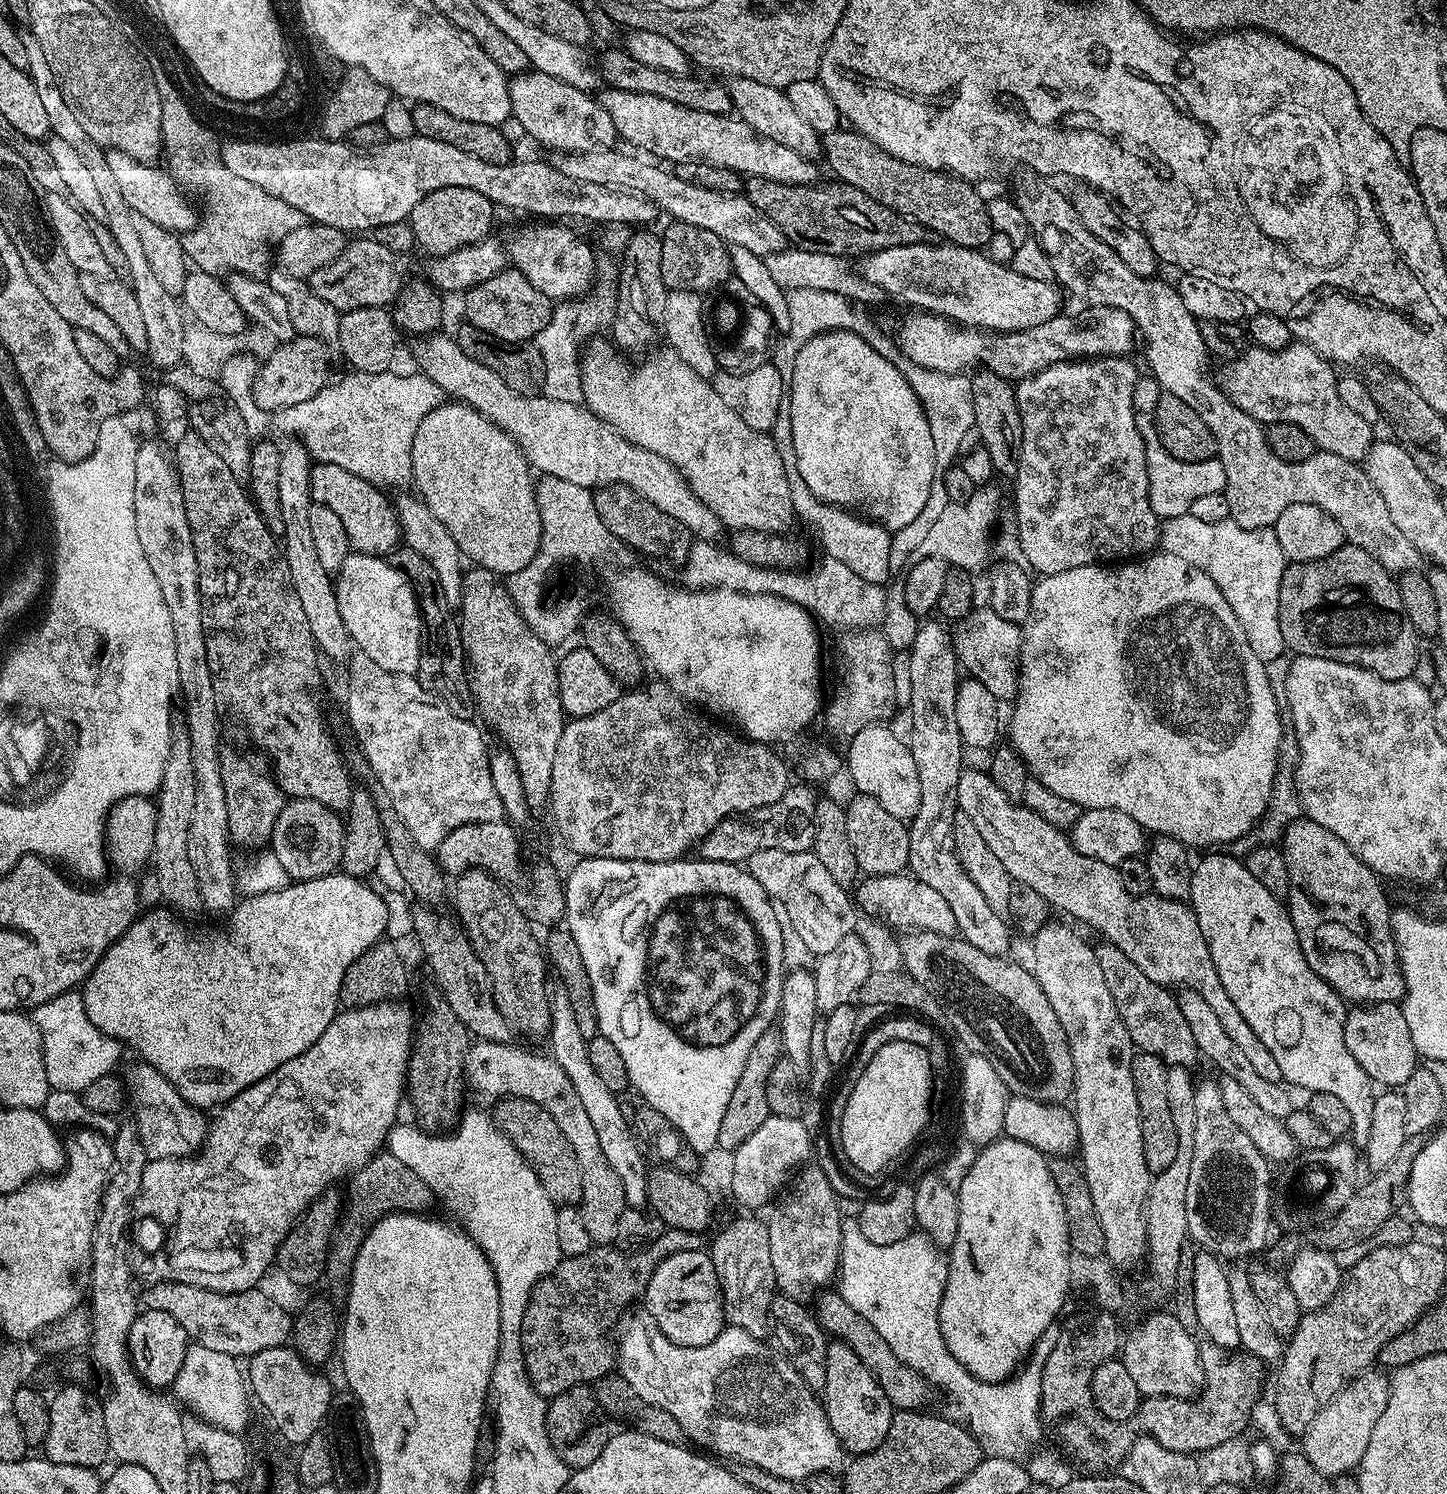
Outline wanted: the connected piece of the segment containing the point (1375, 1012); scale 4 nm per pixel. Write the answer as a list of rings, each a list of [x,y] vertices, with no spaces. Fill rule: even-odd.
[[[1399,1003],[1365,1004],[1351,1009],[1344,1017],[1344,1037],[1346,1050],[1354,1054],[1354,1062],[1366,1070],[1373,1082],[1388,1090],[1399,1089],[1414,1074],[1418,1067],[1418,1057],[1414,1038],[1406,1026],[1406,1014]]]

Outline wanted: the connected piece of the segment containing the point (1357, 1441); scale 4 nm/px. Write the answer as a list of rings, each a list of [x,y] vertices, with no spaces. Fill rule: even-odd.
[[[1383,1371],[1362,1372],[1316,1415],[1312,1425],[1302,1434],[1302,1453],[1314,1469],[1329,1478],[1359,1469],[1362,1454],[1366,1454],[1366,1446],[1370,1446],[1370,1434],[1374,1434],[1374,1422],[1382,1418],[1388,1405],[1389,1391],[1390,1380]]]

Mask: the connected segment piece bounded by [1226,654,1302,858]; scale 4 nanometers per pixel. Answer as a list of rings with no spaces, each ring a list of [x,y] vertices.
[[[1285,654],[1265,663],[1266,678],[1270,678],[1270,691],[1274,694],[1274,702],[1278,702],[1278,718],[1282,726],[1282,738],[1278,742],[1278,763],[1274,774],[1274,786],[1270,790],[1270,802],[1266,810],[1251,830],[1242,838],[1226,845],[1229,856],[1243,858],[1256,848],[1261,846],[1276,846],[1281,843],[1286,826],[1291,820],[1297,819],[1301,815],[1302,809],[1298,803],[1298,797],[1294,791],[1294,773],[1296,763],[1300,761],[1300,751],[1298,750],[1298,738],[1294,734],[1294,722],[1290,714],[1290,702],[1286,698],[1286,678],[1290,675],[1292,656]]]

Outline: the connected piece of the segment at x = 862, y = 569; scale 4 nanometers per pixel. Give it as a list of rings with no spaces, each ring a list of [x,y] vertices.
[[[787,407],[778,410],[778,418],[774,418],[774,426],[770,433],[772,441],[778,446],[778,455],[782,457],[782,466],[786,466],[786,478],[790,482],[790,498],[792,510],[816,531],[820,544],[827,556],[844,563],[849,570],[854,570],[858,578],[866,578],[866,582],[884,586],[893,575],[890,570],[890,542],[892,533],[878,523],[867,518],[861,518],[843,508],[835,508],[832,504],[822,502],[810,494],[810,486],[798,471],[798,454],[794,454],[794,434],[790,434],[790,414]]]

